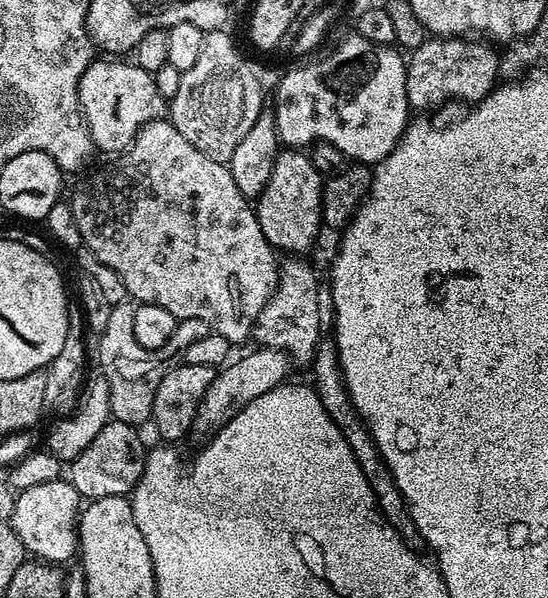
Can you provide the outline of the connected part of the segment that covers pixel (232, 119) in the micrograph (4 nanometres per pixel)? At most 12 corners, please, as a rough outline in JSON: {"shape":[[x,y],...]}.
{"shape":[[227,30],[205,31],[170,101],[178,133],[227,163],[265,110]]}

